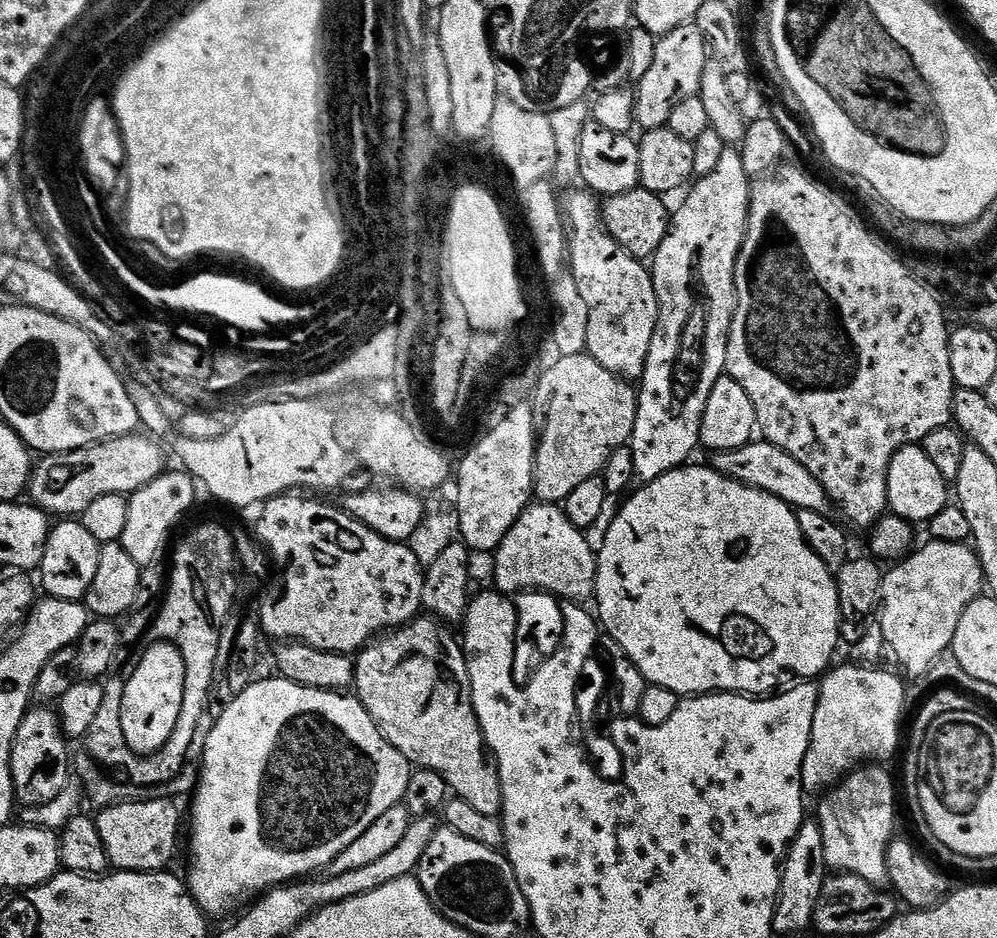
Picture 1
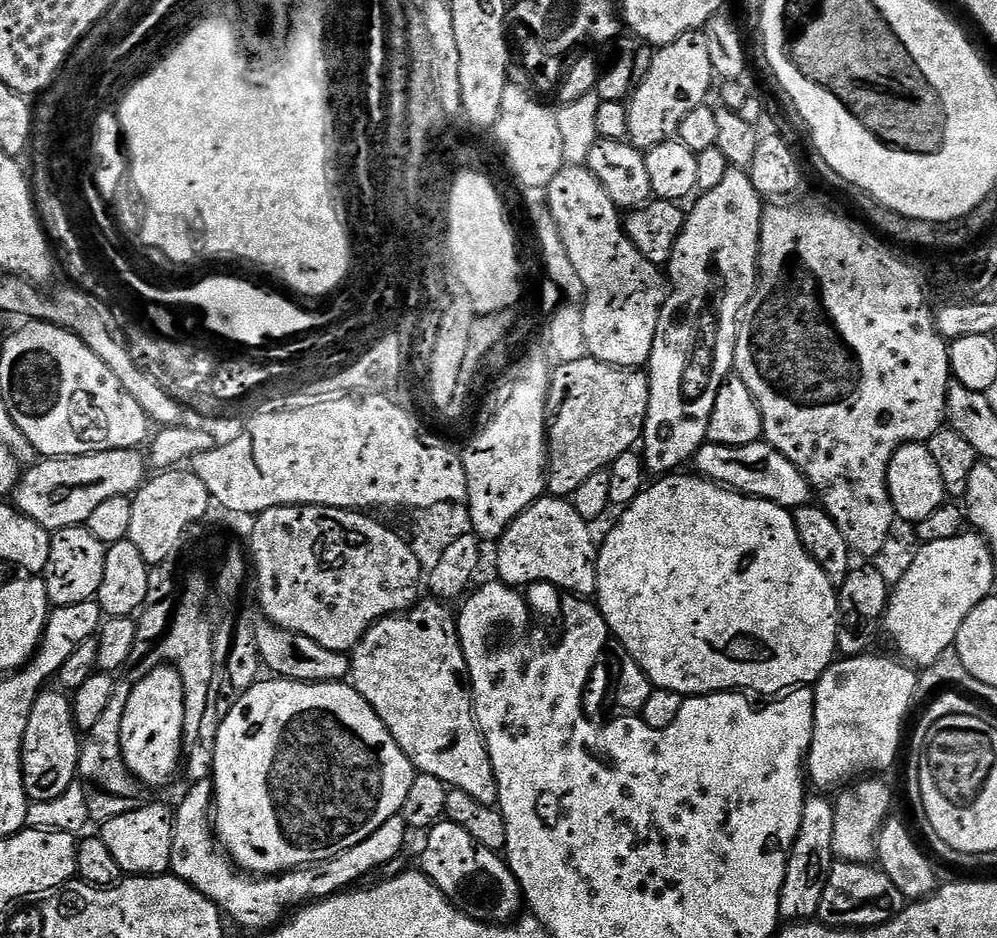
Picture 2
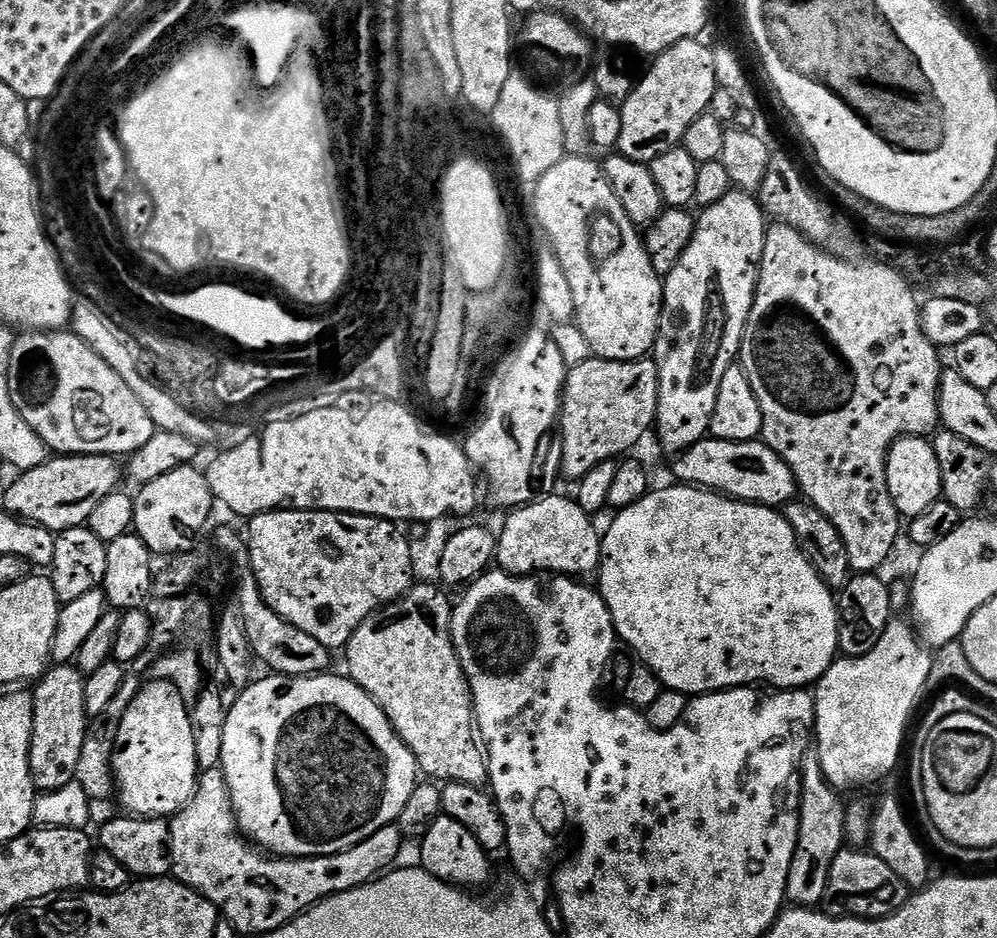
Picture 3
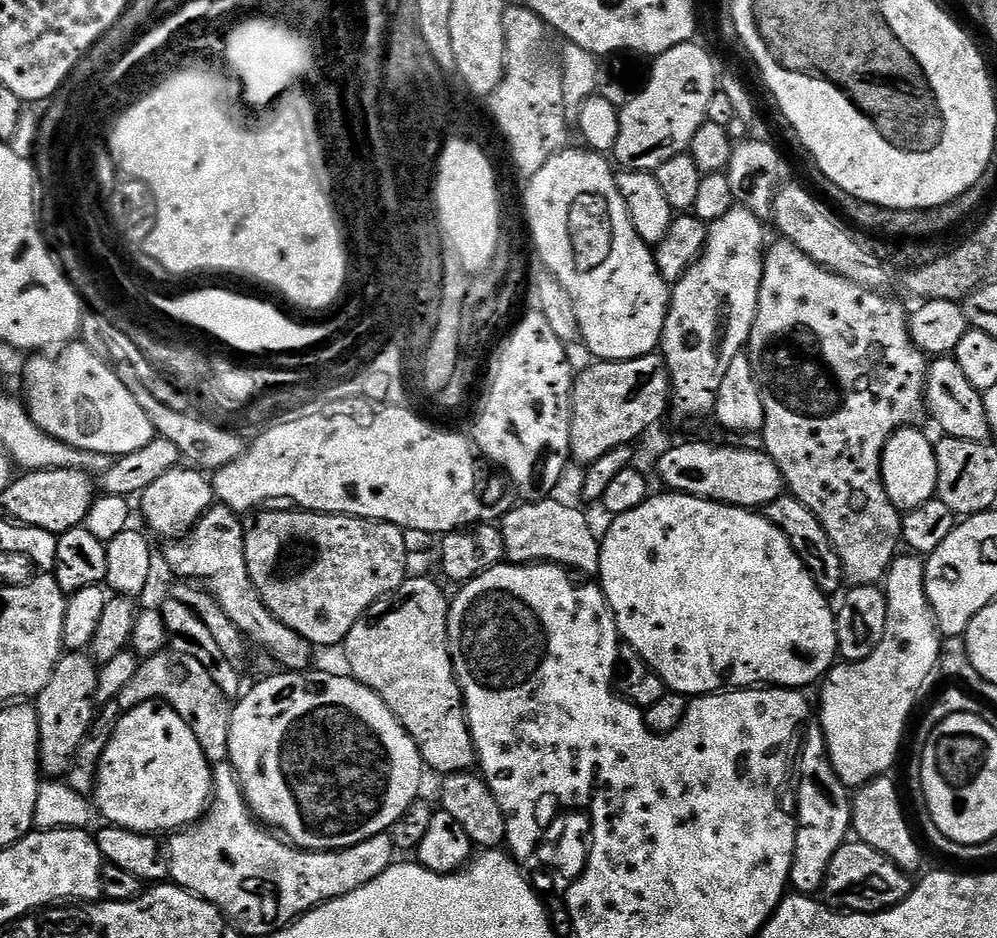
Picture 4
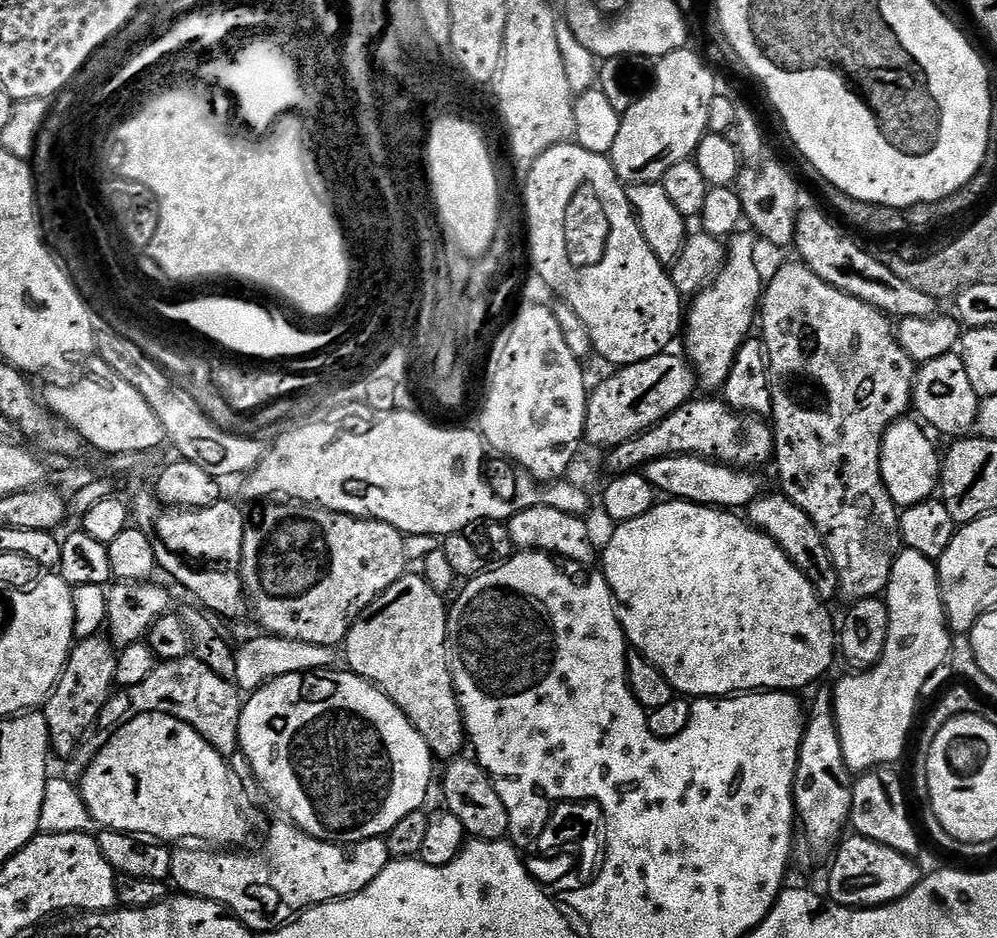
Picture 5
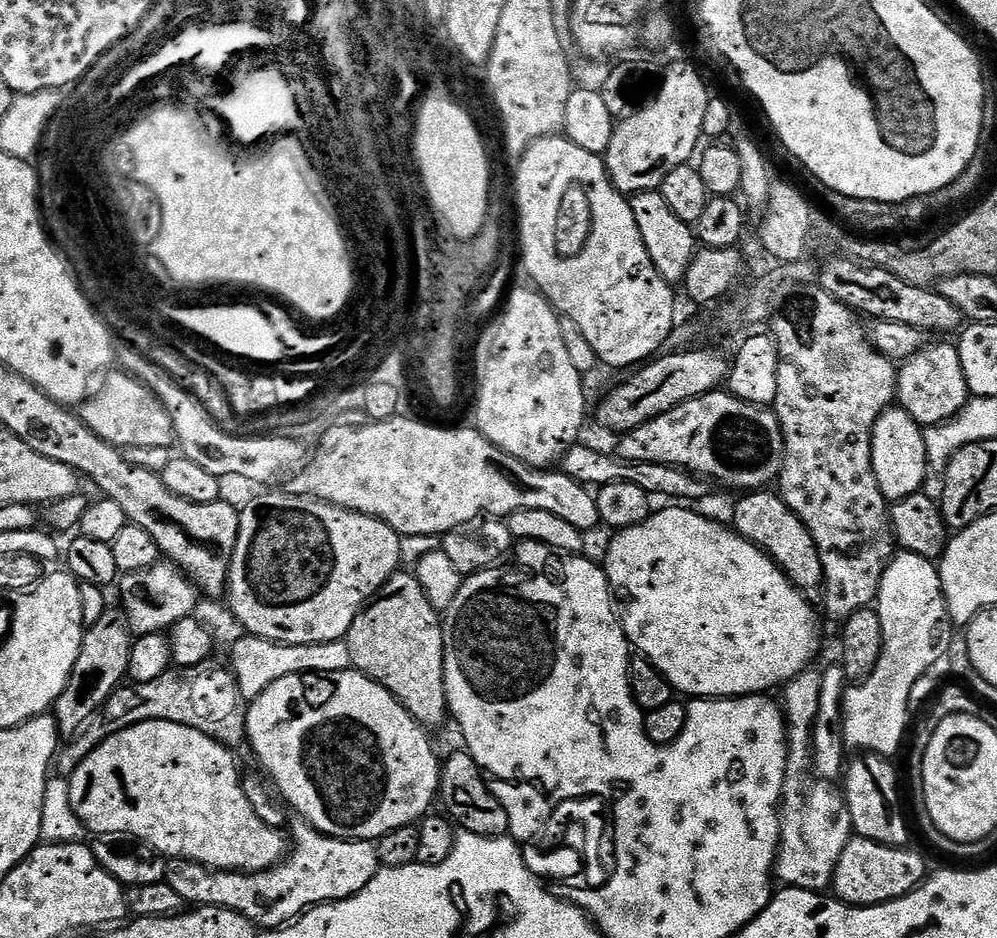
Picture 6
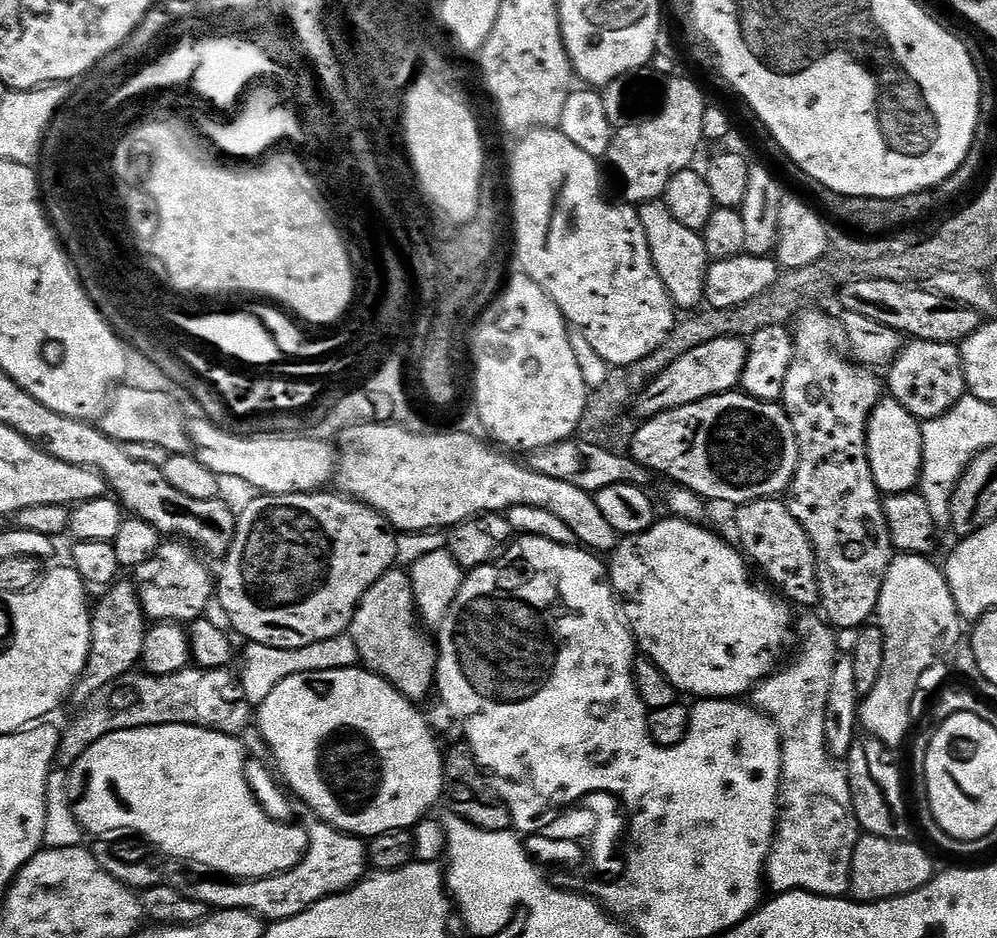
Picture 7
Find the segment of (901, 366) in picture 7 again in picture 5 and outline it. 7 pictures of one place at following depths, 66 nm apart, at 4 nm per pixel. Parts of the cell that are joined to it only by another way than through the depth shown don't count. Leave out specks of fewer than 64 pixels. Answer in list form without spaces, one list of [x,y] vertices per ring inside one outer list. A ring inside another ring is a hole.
[[[955,351],[948,352],[942,358],[934,358],[934,362],[919,365],[916,373],[916,384],[912,387],[912,408],[914,412],[917,412],[915,415],[933,433],[941,432],[942,435],[948,436],[947,438],[960,438],[971,433],[976,426],[981,399],[974,390],[974,386],[970,386],[970,378],[966,378],[966,366],[962,366],[962,358]]]

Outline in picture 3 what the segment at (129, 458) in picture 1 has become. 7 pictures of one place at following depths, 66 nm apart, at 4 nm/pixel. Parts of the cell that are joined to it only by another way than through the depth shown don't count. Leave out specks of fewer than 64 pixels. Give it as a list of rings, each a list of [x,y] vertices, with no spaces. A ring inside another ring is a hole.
[[[56,454],[40,466],[35,466],[28,472],[21,472],[16,476],[17,480],[4,492],[3,511],[12,513],[13,516],[31,522],[39,527],[47,528],[53,534],[59,534],[87,525],[90,514],[94,514],[94,506],[102,502],[112,492],[117,491],[116,484],[122,480],[122,468],[115,459],[110,456],[69,456]]]

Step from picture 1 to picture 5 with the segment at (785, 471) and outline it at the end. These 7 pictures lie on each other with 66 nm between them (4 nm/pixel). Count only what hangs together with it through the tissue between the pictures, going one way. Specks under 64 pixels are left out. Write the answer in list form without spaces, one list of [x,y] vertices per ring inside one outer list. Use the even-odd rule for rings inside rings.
[[[663,456],[645,464],[642,474],[657,493],[673,500],[689,500],[704,504],[707,508],[744,510],[762,494],[760,480],[755,471],[733,468],[730,464],[718,464],[703,456]],[[665,492],[665,493],[664,493]]]

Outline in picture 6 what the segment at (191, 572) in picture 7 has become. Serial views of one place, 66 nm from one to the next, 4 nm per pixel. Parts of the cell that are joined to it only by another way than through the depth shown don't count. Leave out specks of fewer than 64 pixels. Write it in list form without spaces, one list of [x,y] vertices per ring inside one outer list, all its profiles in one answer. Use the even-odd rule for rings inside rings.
[[[157,562],[146,570],[121,575],[118,580],[119,588],[118,604],[128,620],[128,629],[131,630],[133,637],[155,632],[167,633],[175,624],[182,622],[182,618],[191,616],[197,611],[196,585],[171,562]]]

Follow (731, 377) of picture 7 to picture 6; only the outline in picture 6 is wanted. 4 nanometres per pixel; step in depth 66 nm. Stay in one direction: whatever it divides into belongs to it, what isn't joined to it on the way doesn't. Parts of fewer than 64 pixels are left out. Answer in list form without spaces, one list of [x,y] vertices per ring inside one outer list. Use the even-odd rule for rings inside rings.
[[[700,348],[695,350],[681,350],[679,352],[668,352],[659,355],[657,358],[645,363],[635,372],[636,376],[629,378],[625,384],[620,384],[604,401],[600,404],[600,420],[615,434],[623,434],[634,430],[638,426],[642,426],[646,422],[650,422],[654,418],[658,418],[658,414],[666,414],[670,410],[674,410],[674,406],[678,406],[687,400],[693,400],[699,396],[705,396],[708,392],[715,392],[727,381],[728,371],[730,369],[730,360],[723,356],[720,352],[715,352],[712,348]]]

